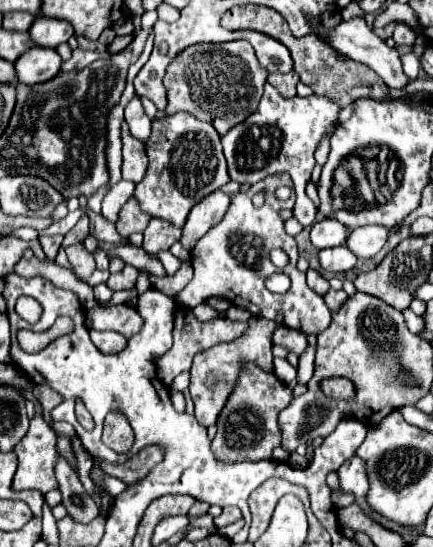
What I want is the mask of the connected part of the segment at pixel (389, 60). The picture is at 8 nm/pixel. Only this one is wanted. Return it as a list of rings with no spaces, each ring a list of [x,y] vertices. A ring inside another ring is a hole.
[[[351,19],[351,21],[341,21],[335,29],[327,29],[323,25],[317,25],[317,31],[315,31],[319,37],[321,35],[329,35],[329,41],[333,43],[333,47],[337,47],[337,51],[345,53],[349,59],[353,61],[359,61],[359,63],[365,63],[369,65],[385,83],[387,87],[391,89],[403,89],[411,83],[411,79],[403,73],[403,67],[401,67],[401,59],[399,59],[399,51],[395,47],[389,47],[385,41],[381,41],[373,31],[371,27],[367,27],[365,19]]]

